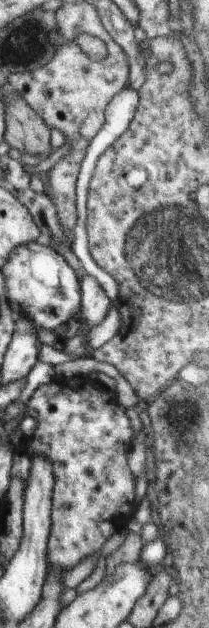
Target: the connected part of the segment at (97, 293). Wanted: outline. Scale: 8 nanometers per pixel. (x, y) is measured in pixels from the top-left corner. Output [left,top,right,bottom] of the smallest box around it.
[78,274,112,326]

